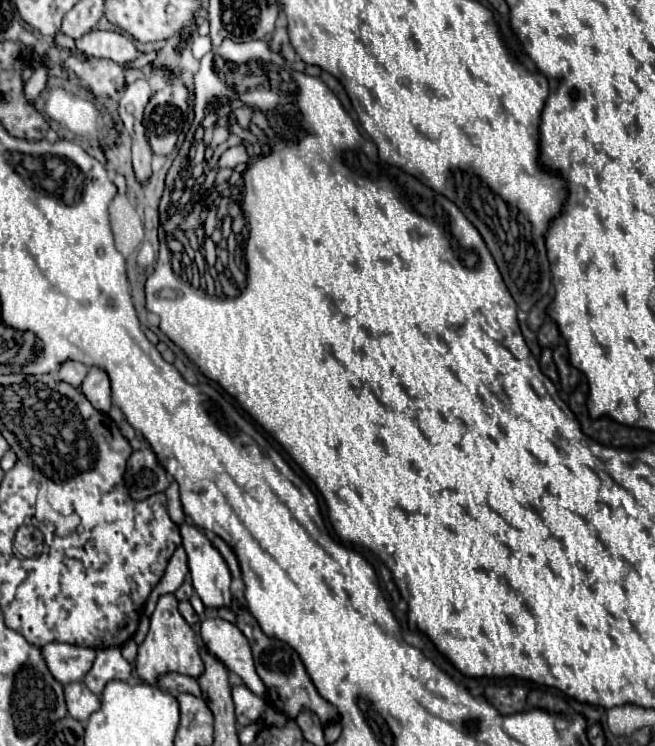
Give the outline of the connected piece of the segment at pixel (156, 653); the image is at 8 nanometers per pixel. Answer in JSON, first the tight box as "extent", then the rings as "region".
{"extent":[135,594,203,684],"region":[[[165,594],[159,598],[157,608],[151,616],[147,638],[139,646],[135,668],[137,668],[137,674],[149,684],[155,684],[155,678],[167,672],[179,672],[179,674],[187,674],[193,678],[199,678],[199,674],[203,672],[203,660],[199,656],[197,636],[191,630],[191,626],[185,622],[185,618],[179,614],[175,594]]]}

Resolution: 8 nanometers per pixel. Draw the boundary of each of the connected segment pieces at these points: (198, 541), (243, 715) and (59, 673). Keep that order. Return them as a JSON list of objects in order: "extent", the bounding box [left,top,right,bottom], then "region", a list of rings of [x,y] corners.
[{"extent":[181,526,231,608],"region":[[[181,526],[193,588],[207,608],[231,606],[231,572],[219,550],[197,526]]]},{"extent":[233,686,267,728],"region":[[[235,686],[233,688],[233,702],[235,702],[237,724],[241,728],[261,722],[263,712],[267,708],[267,702],[263,698],[255,696],[247,686]]]},{"extent":[41,642,95,684],"region":[[[51,642],[41,648],[47,668],[51,670],[53,678],[61,684],[79,682],[89,672],[95,652],[83,646],[67,646],[61,642]]]}]

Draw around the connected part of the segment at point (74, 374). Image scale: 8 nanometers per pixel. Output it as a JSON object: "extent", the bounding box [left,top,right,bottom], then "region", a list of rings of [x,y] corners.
{"extent":[57,360,87,388],"region":[[[67,360],[61,364],[61,370],[57,372],[57,380],[63,380],[63,382],[69,382],[73,384],[75,388],[81,386],[83,378],[87,376],[87,366],[81,364],[81,362],[73,362],[73,360]]]}

